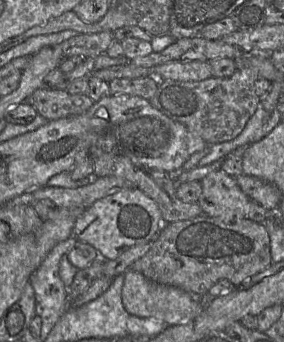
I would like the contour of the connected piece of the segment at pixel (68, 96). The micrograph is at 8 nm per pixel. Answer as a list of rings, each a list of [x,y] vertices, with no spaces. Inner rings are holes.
[[[45,86],[35,90],[27,102],[48,121],[81,115],[94,104],[86,94],[72,94],[66,89]]]

